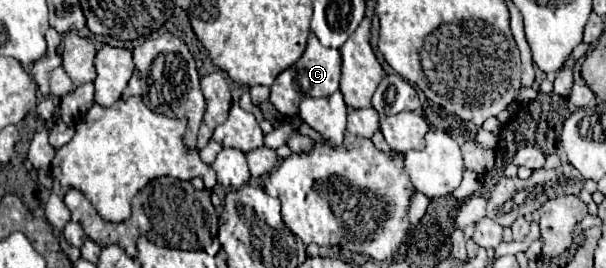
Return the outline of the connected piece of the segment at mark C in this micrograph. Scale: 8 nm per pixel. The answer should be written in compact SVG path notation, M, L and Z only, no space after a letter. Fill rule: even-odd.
M310 34L308 36L308 46L306 46L302 58L294 66L290 66L288 70L284 70L274 80L274 84L270 86L270 98L268 98L268 102L278 112L280 120L298 116L298 104L304 98L308 98L308 96L318 98L318 96L330 96L330 94L334 94L338 90L338 82L340 82L340 66L342 66L340 52L336 48L322 46L318 38L314 34Z

